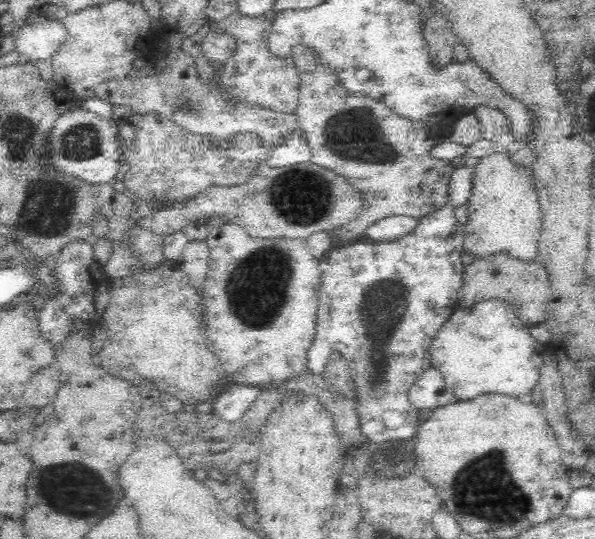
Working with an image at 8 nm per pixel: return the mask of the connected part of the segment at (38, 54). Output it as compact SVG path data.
M34 18L19 26L16 51L31 62L51 59L66 38L67 29L62 21Z

